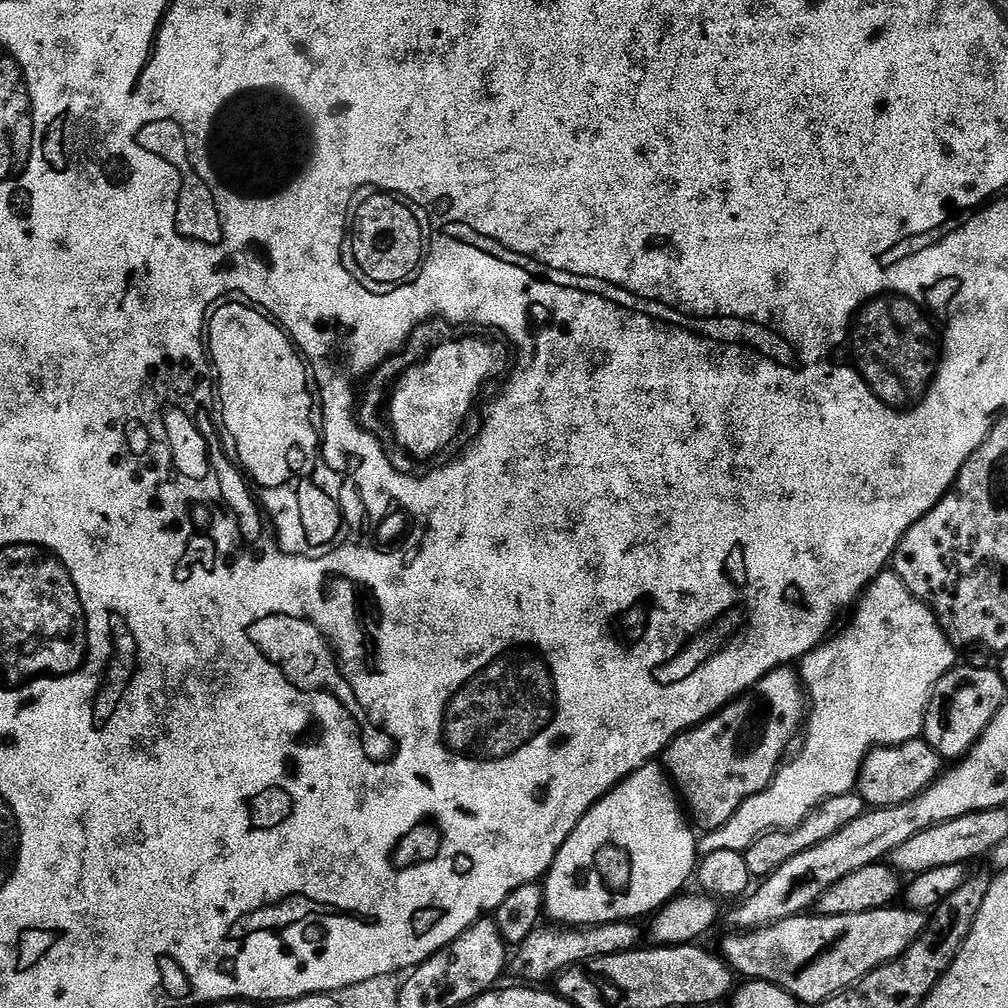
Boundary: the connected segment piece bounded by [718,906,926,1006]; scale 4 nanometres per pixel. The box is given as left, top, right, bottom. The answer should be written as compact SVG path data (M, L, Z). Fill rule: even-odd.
M889 906L862 914L842 914L839 918L805 914L774 922L765 928L755 928L753 932L733 931L728 934L732 936L721 942L718 952L737 977L744 976L740 978L745 981L761 980L773 984L795 996L801 1005L819 1006L826 998L857 984L878 966L897 960L919 938L925 927L925 913L915 912L907 906Z

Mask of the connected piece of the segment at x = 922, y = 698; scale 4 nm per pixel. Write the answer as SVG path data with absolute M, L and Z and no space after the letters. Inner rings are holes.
M891 570L881 572L864 589L854 611L856 617L852 624L846 625L840 633L837 631L831 639L799 661L798 675L810 705L806 712L806 731L802 736L804 745L800 753L792 761L789 759L781 763L766 790L746 798L746 802L734 810L730 822L721 828L705 831L699 837L698 848L701 853L718 850L743 853L762 834L798 826L819 804L826 802L826 798L846 794L857 787L860 767L873 748L889 748L923 737L924 715L932 691L951 668L957 667L957 649L942 630L936 615L906 590L903 582Z

